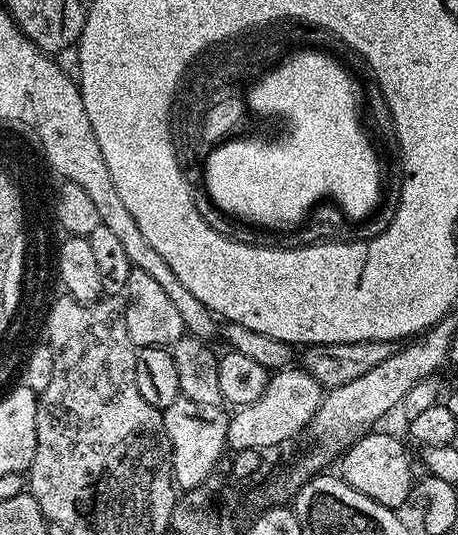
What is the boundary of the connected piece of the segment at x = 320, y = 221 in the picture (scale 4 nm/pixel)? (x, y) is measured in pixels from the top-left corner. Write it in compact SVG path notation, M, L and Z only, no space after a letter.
M394 167L394 170L392 170L391 173L389 170L387 174L386 186L382 195L383 201L375 215L355 225L353 222L349 221L348 217L346 217L335 204L321 203L312 209L307 219L296 230L283 234L286 236L280 239L277 239L277 237L274 236L277 234L274 234L271 230L255 227L249 222L235 218L219 210L206 195L197 196L196 204L198 205L199 213L202 215L202 219L206 221L215 232L228 237L230 240L238 241L239 244L254 245L255 247L278 246L284 249L294 249L321 242L364 242L373 239L378 236L379 233L385 232L386 229L389 228L390 221L393 220L394 213L397 212L398 202L401 201L402 185L403 174L399 168Z

